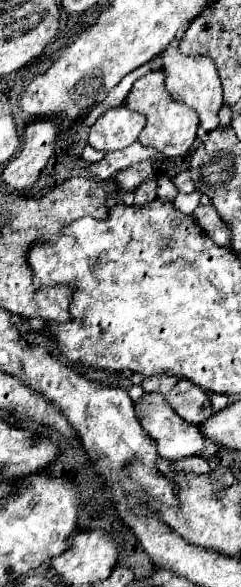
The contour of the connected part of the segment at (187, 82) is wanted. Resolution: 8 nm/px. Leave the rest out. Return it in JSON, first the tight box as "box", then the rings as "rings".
{"box":[162,51,222,131],"rings":[[[178,51],[162,53],[164,73],[166,73],[166,89],[184,105],[192,107],[200,117],[200,127],[204,131],[214,131],[218,127],[218,111],[222,107],[222,83],[216,65],[208,57],[184,57]]]}

